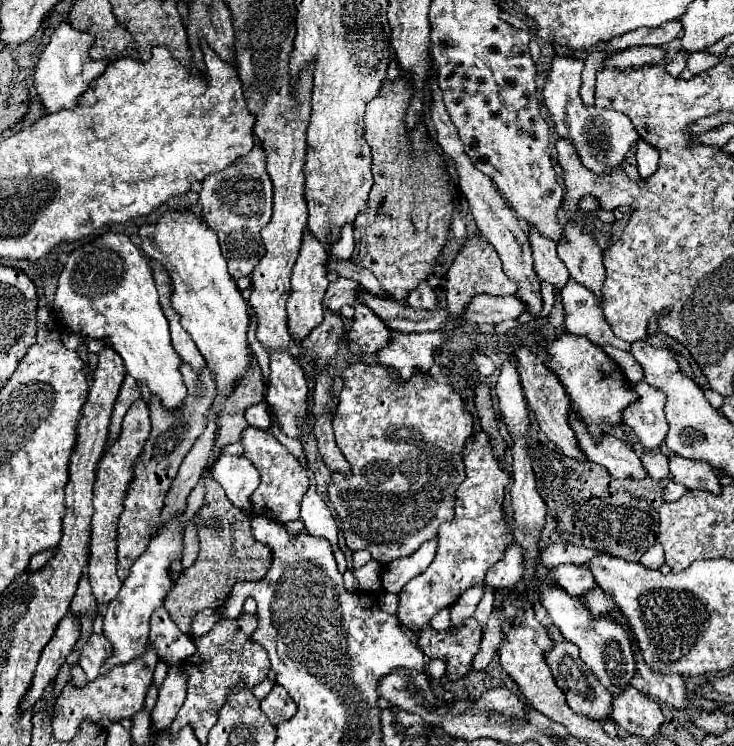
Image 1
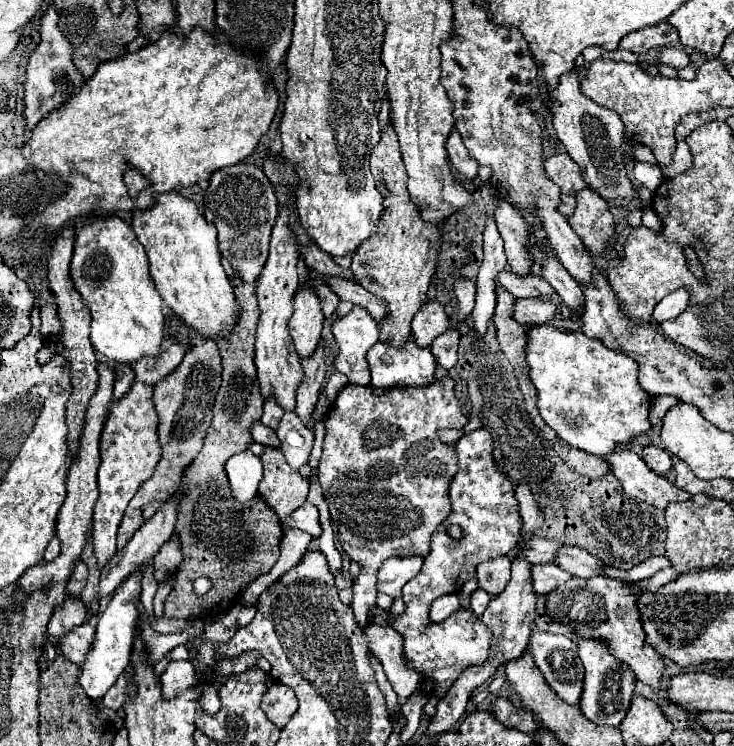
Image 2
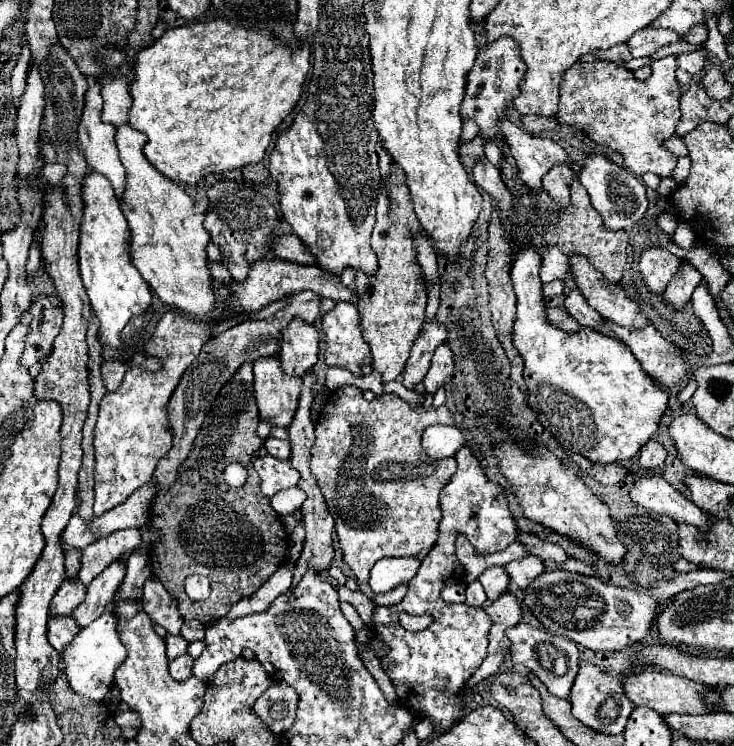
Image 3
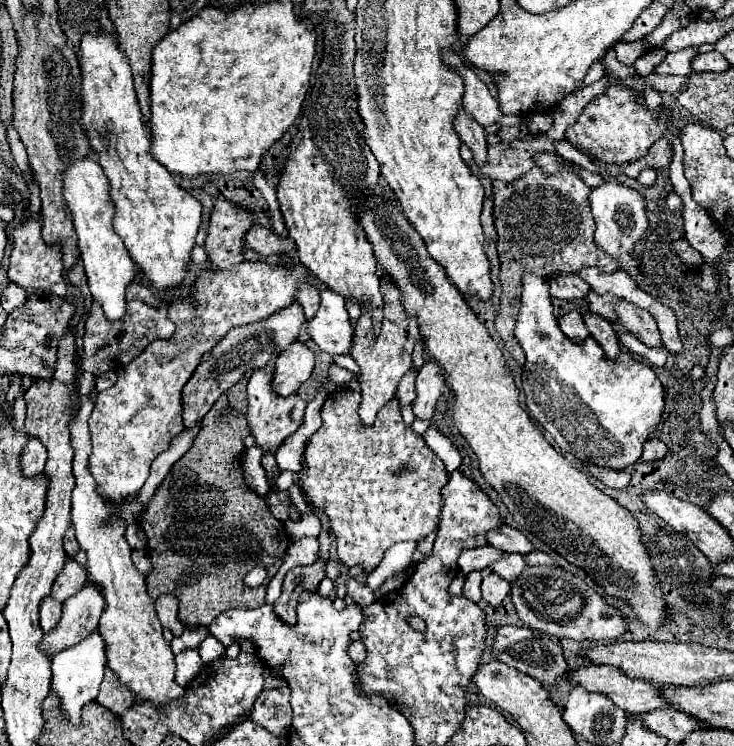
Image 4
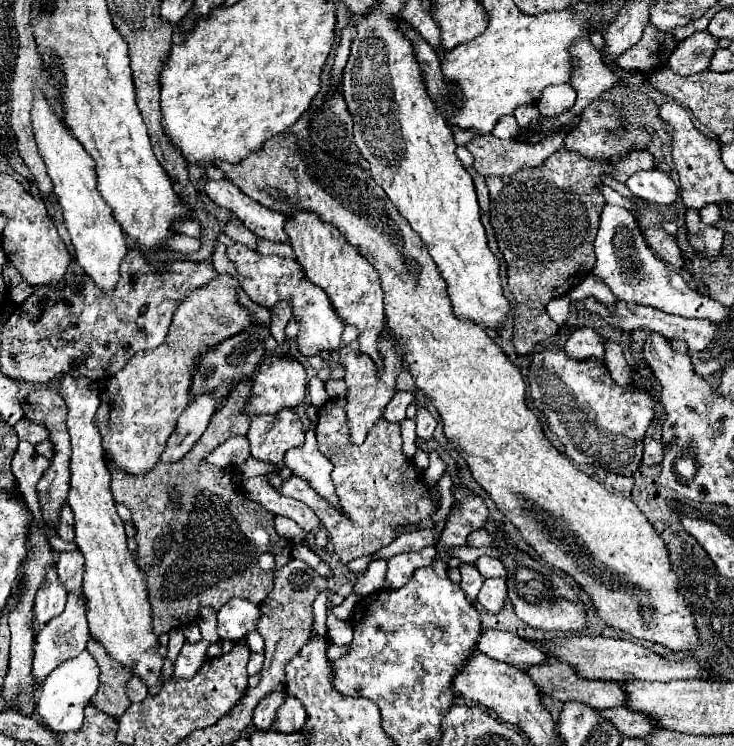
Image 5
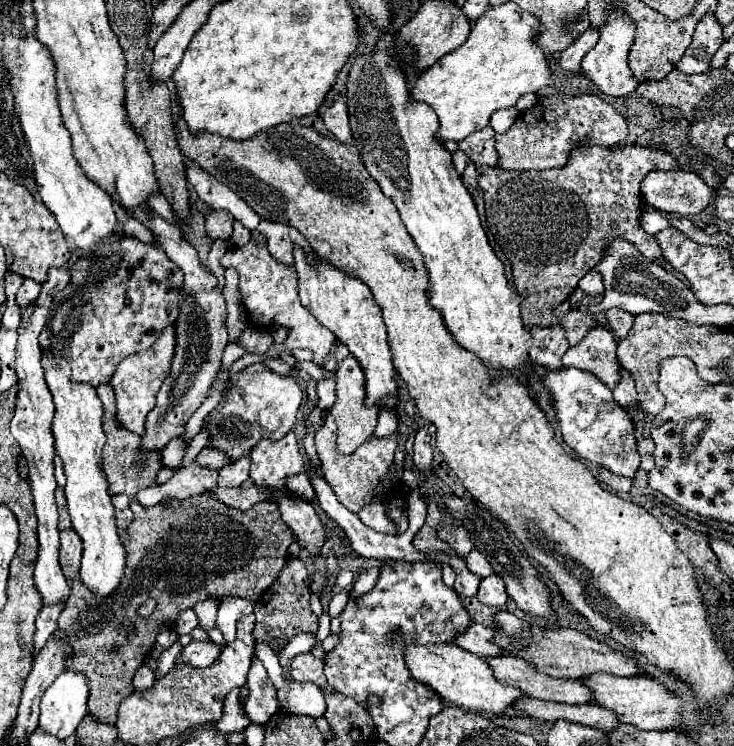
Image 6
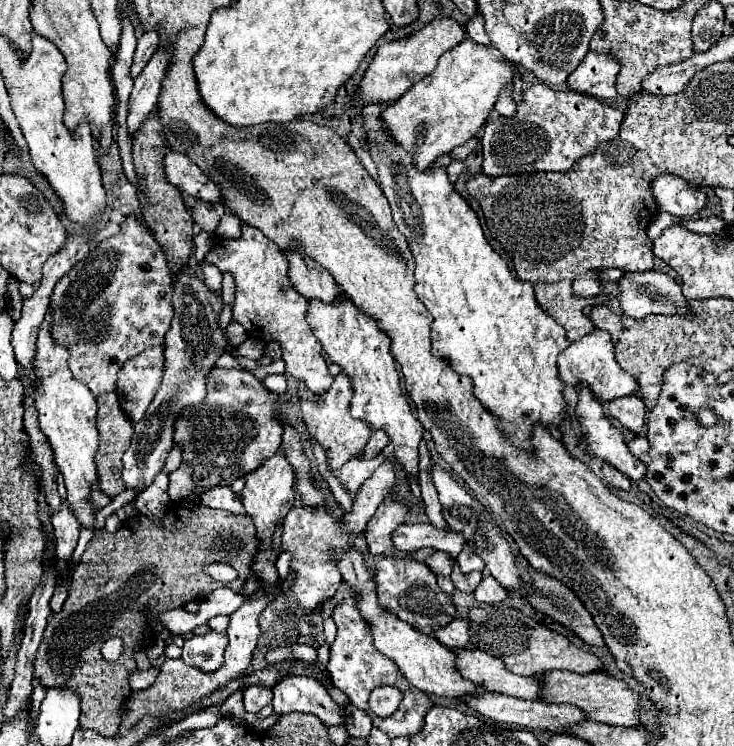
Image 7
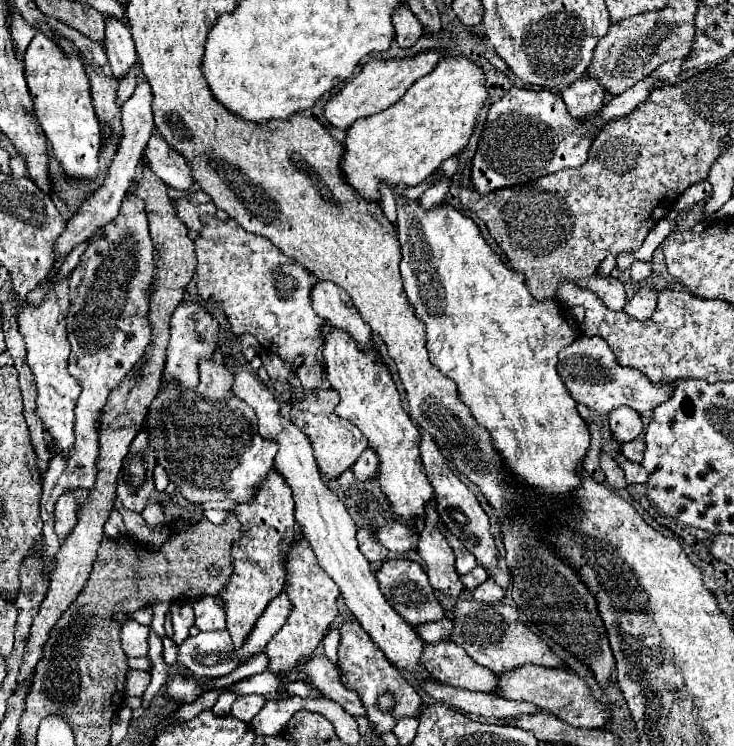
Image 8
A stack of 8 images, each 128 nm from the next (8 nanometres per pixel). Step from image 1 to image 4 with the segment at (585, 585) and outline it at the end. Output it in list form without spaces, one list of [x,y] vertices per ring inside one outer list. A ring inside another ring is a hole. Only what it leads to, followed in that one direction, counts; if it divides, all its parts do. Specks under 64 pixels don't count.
[[[510,554],[508,558],[502,558],[502,562],[494,562],[494,566],[490,566],[490,570],[502,576],[506,582],[514,582],[526,568],[528,564],[522,554]]]

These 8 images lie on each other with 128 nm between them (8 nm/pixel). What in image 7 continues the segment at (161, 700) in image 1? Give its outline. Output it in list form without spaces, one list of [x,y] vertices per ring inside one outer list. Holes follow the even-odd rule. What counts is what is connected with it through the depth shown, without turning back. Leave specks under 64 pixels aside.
[[[220,632],[192,636],[182,646],[182,660],[188,666],[196,666],[204,672],[214,672],[224,662],[226,644],[228,644],[228,638],[226,634],[220,634]]]

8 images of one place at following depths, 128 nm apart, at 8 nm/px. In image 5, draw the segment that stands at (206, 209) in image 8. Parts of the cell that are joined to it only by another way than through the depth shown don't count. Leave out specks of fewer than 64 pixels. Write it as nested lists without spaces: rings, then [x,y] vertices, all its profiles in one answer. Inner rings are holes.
[[[232,218],[232,220],[226,224],[224,234],[230,236],[234,242],[246,244],[246,246],[252,248],[252,250],[258,248],[258,240],[260,240],[260,238],[258,238],[254,232],[250,232],[250,230],[248,230],[240,220],[236,220],[236,218]]]

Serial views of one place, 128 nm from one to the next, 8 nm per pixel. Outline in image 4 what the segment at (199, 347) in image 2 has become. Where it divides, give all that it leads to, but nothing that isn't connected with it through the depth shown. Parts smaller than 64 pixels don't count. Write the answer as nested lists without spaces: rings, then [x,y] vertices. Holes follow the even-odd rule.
[[[294,302],[288,308],[282,308],[282,310],[274,312],[272,316],[264,318],[262,322],[258,320],[258,322],[252,322],[252,324],[232,328],[210,352],[206,352],[202,356],[202,360],[196,366],[192,378],[186,382],[186,386],[182,390],[182,422],[184,422],[184,430],[190,430],[192,426],[198,426],[200,420],[204,418],[204,414],[212,408],[212,404],[230,386],[234,386],[244,376],[244,372],[266,366],[268,360],[272,360],[282,350],[286,350],[286,346],[290,346],[290,342],[296,340],[296,336],[298,336],[300,328],[304,326],[304,322],[306,322],[304,308],[298,302]]]

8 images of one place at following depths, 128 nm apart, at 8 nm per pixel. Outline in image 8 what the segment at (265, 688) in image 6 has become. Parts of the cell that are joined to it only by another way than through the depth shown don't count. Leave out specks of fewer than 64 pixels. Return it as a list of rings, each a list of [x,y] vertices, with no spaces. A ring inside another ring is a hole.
[[[252,694],[252,696],[240,696],[234,704],[232,704],[232,716],[242,720],[242,722],[250,722],[260,710],[262,706],[266,704],[266,698],[264,696],[258,696],[258,694]]]

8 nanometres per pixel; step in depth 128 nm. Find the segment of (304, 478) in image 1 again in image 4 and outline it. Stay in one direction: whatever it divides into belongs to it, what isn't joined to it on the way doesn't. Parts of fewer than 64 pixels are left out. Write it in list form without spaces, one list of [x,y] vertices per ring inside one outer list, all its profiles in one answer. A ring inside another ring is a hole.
[[[280,470],[280,474],[272,480],[272,484],[280,490],[288,490],[292,484],[294,484],[294,472],[286,472],[286,470]]]

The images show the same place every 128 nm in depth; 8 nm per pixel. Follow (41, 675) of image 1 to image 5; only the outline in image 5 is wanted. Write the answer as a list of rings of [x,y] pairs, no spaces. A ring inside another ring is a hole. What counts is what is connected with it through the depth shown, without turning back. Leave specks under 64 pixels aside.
[[[64,552],[60,554],[56,562],[56,572],[60,582],[64,584],[66,592],[76,592],[82,588],[82,576],[84,576],[84,558],[82,552]]]

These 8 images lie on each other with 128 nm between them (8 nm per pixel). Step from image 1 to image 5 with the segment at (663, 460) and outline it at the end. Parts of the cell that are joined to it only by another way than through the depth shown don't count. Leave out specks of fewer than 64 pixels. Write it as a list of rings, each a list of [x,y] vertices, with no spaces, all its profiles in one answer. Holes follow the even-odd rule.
[[[646,436],[644,438],[644,458],[642,458],[642,462],[648,464],[648,466],[654,466],[654,464],[660,464],[662,458],[664,458],[662,442]]]

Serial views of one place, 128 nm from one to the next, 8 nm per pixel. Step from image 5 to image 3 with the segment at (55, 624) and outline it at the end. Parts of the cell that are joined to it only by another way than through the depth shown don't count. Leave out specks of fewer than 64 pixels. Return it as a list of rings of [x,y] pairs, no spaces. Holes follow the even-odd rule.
[[[118,558],[90,582],[84,602],[78,606],[78,610],[74,610],[74,618],[82,628],[94,622],[102,614],[104,606],[112,602],[118,586],[126,576],[126,564],[128,562],[124,558]]]

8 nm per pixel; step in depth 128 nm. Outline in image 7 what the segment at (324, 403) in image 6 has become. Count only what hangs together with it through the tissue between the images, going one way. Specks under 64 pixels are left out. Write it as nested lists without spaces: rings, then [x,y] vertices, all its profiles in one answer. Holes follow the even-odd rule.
[[[244,224],[240,240],[218,240],[206,254],[206,260],[218,266],[220,272],[232,272],[236,278],[234,320],[240,322],[250,336],[258,330],[264,340],[280,342],[286,372],[306,382],[308,390],[314,394],[326,392],[332,386],[334,376],[328,370],[322,344],[304,320],[304,298],[290,286],[288,261],[282,250],[266,238],[262,230]]]

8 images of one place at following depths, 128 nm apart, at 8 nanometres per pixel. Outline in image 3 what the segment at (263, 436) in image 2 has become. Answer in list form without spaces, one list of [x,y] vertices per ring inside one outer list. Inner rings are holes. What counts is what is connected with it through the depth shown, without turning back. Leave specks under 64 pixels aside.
[[[268,436],[264,440],[264,448],[274,458],[280,458],[280,460],[288,460],[290,458],[290,442],[286,442],[286,440],[278,440],[278,438]]]

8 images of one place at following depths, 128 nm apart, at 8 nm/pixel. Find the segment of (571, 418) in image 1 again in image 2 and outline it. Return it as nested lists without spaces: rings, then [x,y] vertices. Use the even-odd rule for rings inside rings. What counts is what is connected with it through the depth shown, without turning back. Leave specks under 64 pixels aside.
[[[616,448],[614,452],[606,454],[604,460],[610,462],[610,472],[620,480],[626,494],[634,498],[640,498],[662,510],[670,502],[690,500],[690,494],[686,490],[680,490],[664,476],[650,472],[648,466],[644,466],[644,460],[630,448]]]

